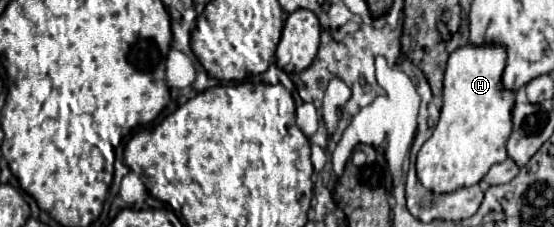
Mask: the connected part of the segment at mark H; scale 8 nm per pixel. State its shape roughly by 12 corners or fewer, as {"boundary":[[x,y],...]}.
{"boundary":[[505,49],[451,53],[443,107],[417,155],[431,193],[507,159]]}

